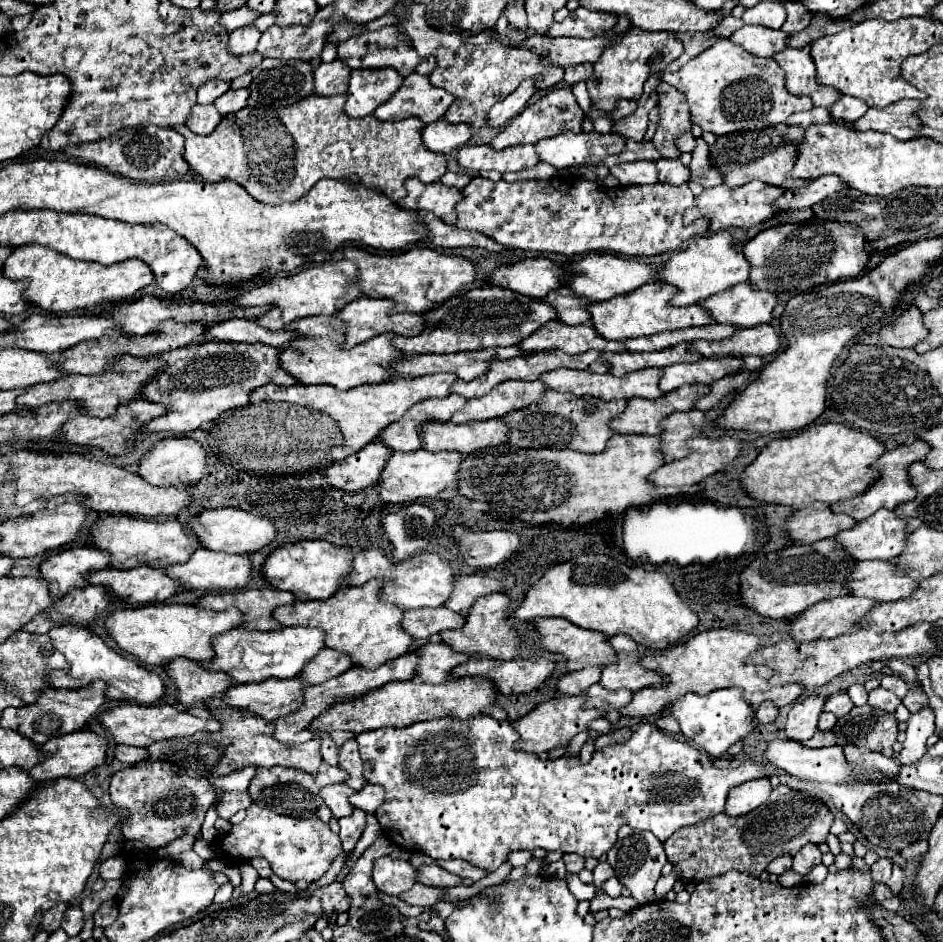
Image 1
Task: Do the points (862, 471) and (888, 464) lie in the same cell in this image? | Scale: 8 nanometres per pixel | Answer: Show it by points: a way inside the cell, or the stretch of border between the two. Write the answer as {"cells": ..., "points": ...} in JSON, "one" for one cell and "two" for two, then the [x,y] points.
{"cells":"two","points":[[832,506],[866,493],[866,490],[881,476],[881,471],[874,464],[886,451]]}

